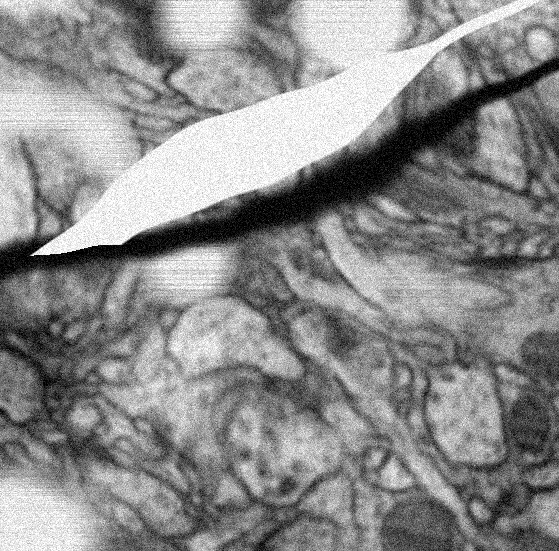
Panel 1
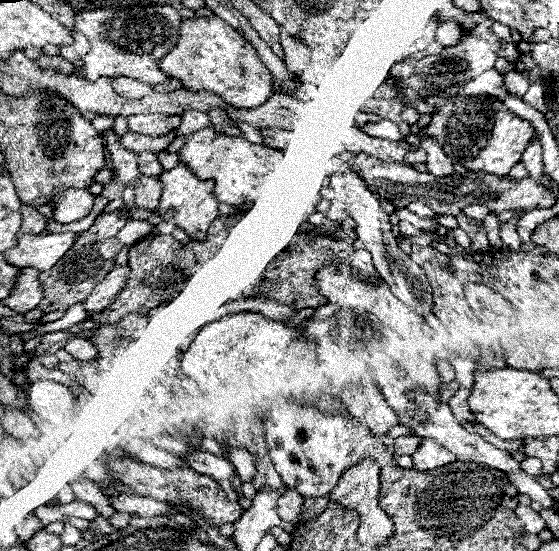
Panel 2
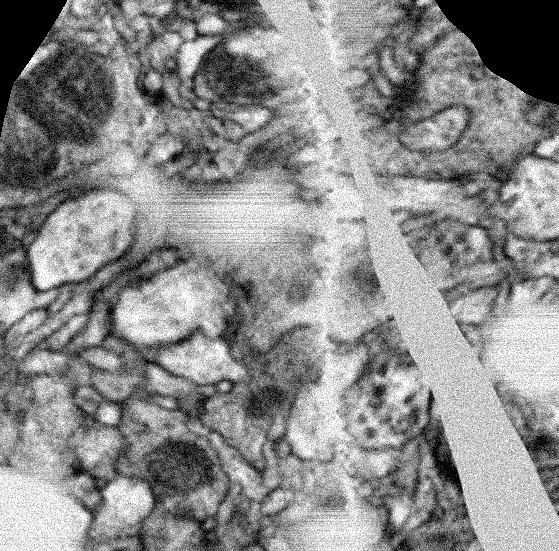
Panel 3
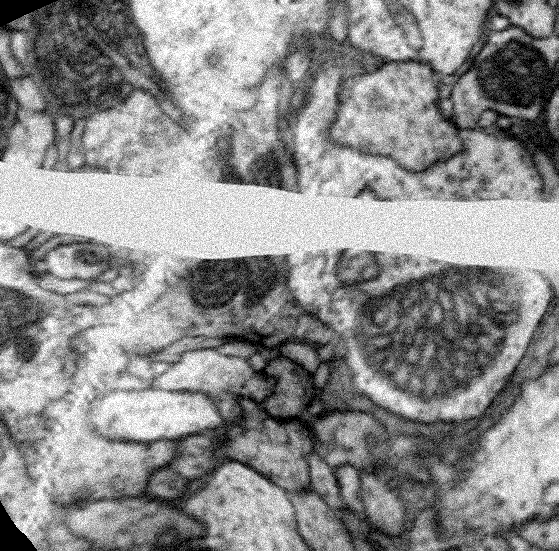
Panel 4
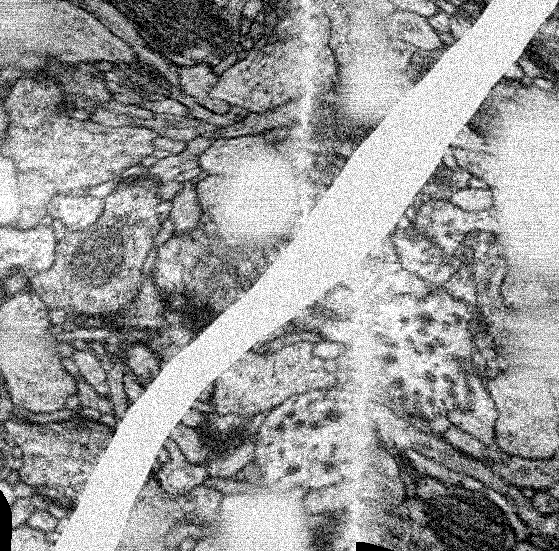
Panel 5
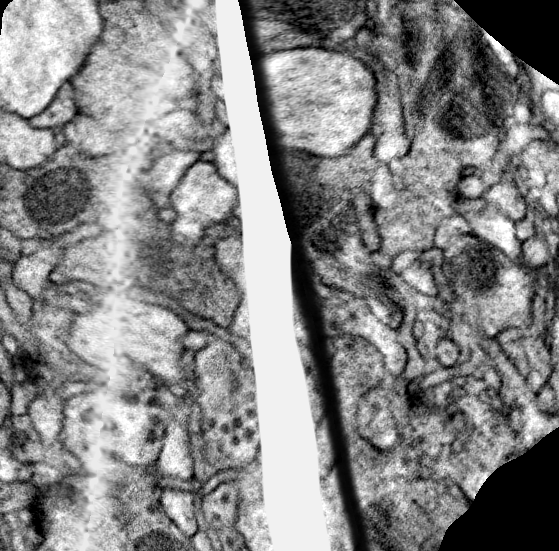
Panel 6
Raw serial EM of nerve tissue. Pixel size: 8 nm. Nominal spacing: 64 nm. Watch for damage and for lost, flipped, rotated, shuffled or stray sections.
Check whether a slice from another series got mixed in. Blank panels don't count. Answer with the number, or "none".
4

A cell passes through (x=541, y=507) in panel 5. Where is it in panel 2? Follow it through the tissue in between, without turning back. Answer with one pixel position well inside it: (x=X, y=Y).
(x=530, y=464)

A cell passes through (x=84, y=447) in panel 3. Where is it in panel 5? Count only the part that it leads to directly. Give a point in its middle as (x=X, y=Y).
(x=80, y=212)

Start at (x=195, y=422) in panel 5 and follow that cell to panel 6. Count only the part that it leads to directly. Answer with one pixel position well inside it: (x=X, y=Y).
(x=20, y=304)

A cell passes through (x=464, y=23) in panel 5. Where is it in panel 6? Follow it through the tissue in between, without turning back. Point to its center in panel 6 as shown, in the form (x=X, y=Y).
(x=535, y=251)

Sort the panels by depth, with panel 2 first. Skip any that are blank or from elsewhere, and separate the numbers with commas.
2, 1, 3, 6, 5

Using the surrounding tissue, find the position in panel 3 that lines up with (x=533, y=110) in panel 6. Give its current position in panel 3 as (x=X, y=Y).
(x=89, y=26)

